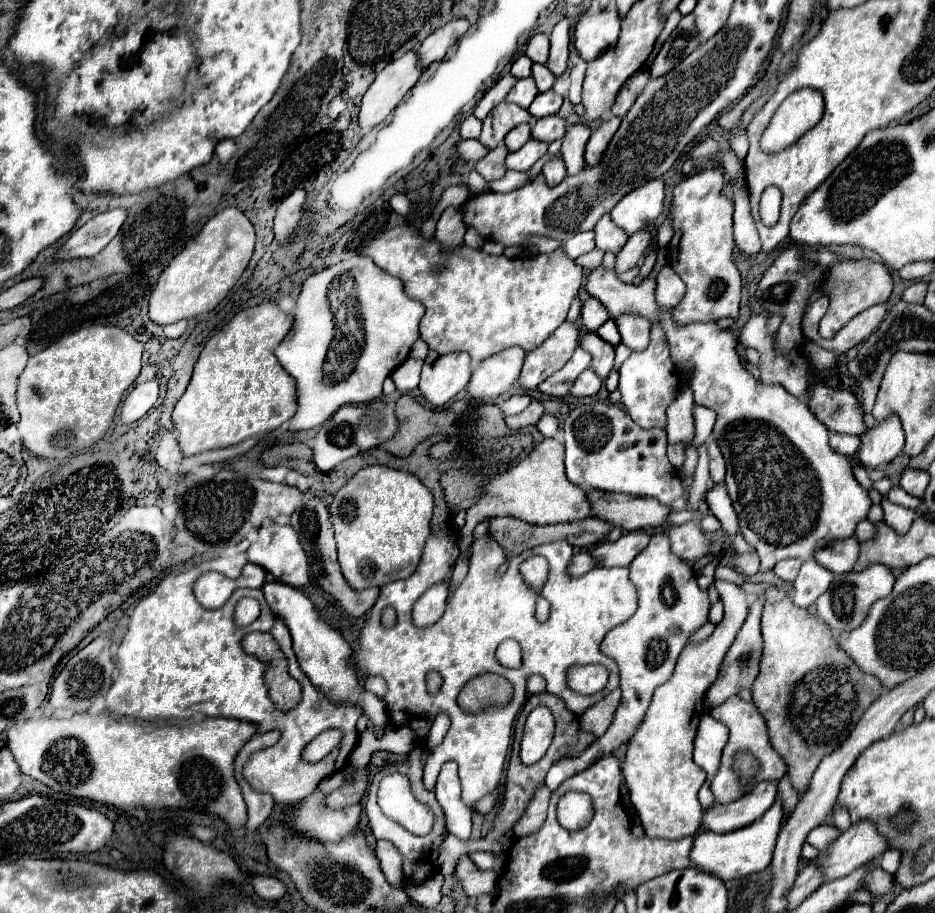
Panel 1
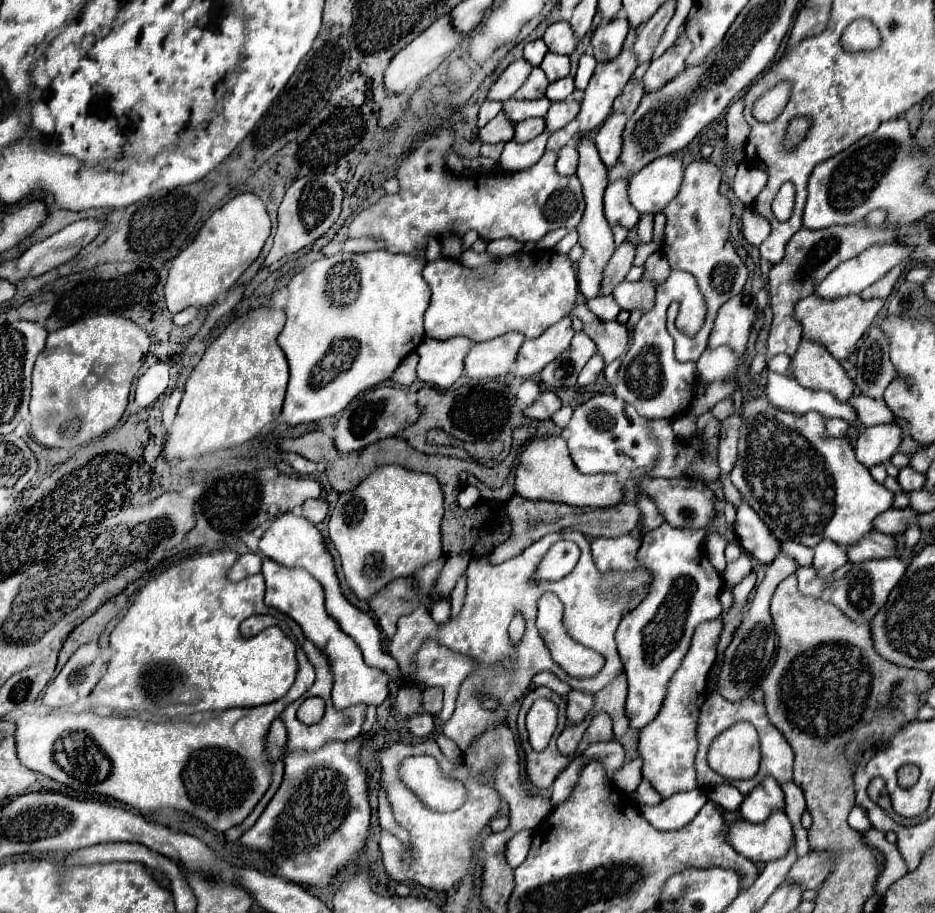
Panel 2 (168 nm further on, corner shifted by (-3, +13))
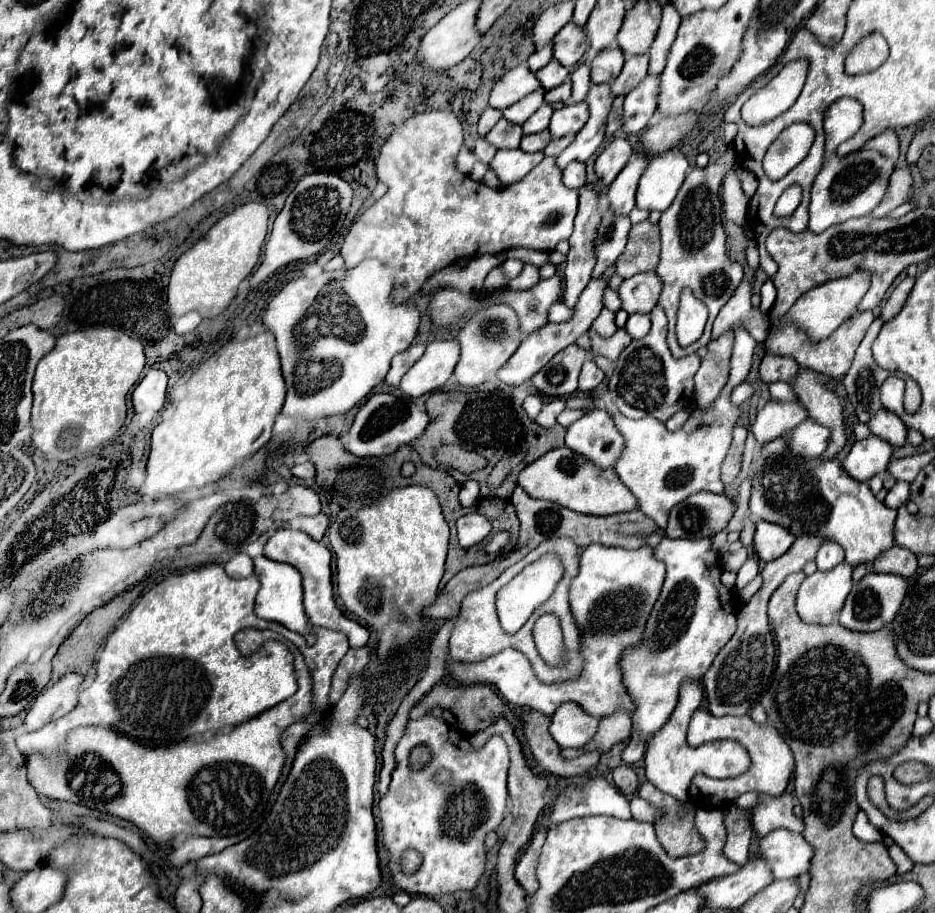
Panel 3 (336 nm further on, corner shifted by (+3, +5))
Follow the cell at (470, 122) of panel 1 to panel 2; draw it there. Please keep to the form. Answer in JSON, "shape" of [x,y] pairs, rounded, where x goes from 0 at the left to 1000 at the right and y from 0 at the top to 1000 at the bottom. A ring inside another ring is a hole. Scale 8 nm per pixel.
{"shape":[[[518,111],[516,117],[513,117],[513,124],[511,124],[511,139],[518,139],[524,130],[528,130],[537,119],[537,113],[533,111]]]}

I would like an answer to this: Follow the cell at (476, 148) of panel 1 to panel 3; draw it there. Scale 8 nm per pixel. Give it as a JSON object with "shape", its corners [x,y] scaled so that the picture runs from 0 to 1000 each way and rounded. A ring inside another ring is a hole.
{"shape":[[[535,130],[530,139],[520,148],[520,152],[530,161],[530,163],[554,163],[556,152],[558,152],[558,139],[543,135],[541,130]]]}

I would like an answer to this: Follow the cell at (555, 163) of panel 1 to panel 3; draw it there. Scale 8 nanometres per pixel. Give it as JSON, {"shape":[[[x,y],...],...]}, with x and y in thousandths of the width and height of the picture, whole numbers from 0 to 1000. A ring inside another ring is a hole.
{"shape":[[[610,179],[601,189],[601,198],[610,207],[625,205],[625,200],[627,200],[627,181],[625,179]]]}

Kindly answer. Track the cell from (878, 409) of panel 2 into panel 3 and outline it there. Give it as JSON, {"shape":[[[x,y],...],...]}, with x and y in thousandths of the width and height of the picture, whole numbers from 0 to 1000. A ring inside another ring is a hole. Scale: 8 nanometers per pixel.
{"shape":[[[941,448],[935,459],[930,459],[928,463],[930,472],[935,476],[939,476],[941,481],[950,483],[954,490],[965,490],[969,485],[971,479],[971,468],[965,463],[965,459],[960,455],[956,455],[954,450]]]}

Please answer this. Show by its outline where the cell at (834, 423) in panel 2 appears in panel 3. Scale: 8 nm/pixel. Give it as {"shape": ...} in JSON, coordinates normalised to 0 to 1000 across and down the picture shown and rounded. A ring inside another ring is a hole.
{"shape":[[[860,459],[860,463],[841,472],[836,479],[841,481],[841,487],[847,494],[847,498],[860,501],[860,503],[873,503],[886,490],[888,472],[886,468],[868,459]]]}

